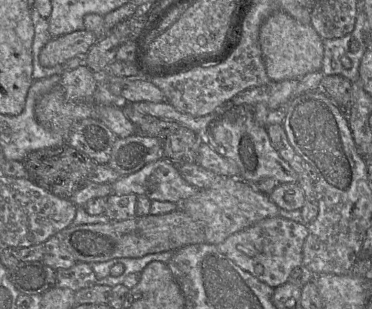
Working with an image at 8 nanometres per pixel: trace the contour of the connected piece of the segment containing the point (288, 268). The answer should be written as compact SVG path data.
M278 215L231 234L216 247L243 270L276 288L288 282L291 272L302 264L302 249L307 235L307 225Z

